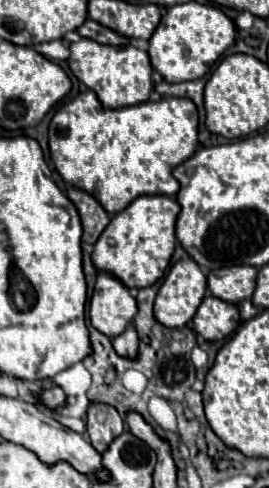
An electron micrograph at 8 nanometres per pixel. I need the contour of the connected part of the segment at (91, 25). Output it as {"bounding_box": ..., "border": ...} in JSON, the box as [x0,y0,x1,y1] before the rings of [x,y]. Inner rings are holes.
{"bounding_box":[78,18,130,46],"border":[[[88,18],[80,28],[78,28],[78,34],[84,36],[84,38],[90,38],[90,40],[96,40],[100,44],[108,44],[108,46],[126,46],[130,44],[130,40],[102,24],[98,24],[96,20]]]}

